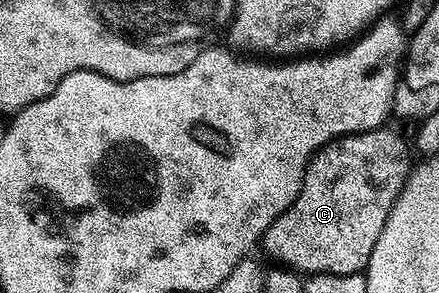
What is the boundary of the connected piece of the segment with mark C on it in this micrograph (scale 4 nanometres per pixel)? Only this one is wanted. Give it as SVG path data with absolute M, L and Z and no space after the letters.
M389 127L372 129L369 133L350 133L347 137L328 141L310 157L295 203L267 227L263 249L265 245L266 251L281 264L278 266L301 275L361 273L369 263L375 239L379 239L379 231L383 231L383 223L387 223L387 215L410 172L409 149Z

